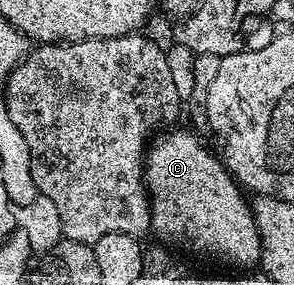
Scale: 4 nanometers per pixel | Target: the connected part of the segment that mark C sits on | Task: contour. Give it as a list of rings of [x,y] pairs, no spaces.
[[[177,129],[162,133],[162,138],[158,137],[147,150],[143,177],[151,203],[152,233],[157,233],[162,238],[158,238],[162,243],[172,244],[174,247],[190,246],[191,249],[202,250],[205,254],[214,254],[233,266],[241,266],[237,268],[256,267],[261,261],[261,237],[257,232],[253,211],[247,198],[245,202],[246,195],[242,187],[233,181],[224,161],[214,151],[213,155],[195,135]]]

